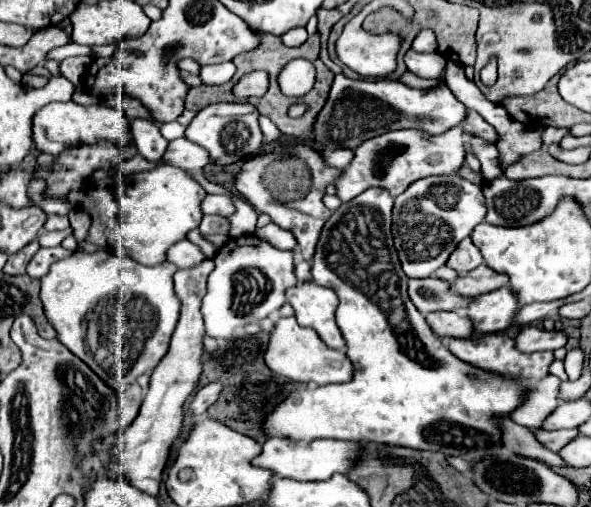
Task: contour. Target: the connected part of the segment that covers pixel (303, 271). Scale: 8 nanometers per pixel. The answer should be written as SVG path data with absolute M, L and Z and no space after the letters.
M295 259L295 275L297 275L297 281L299 283L305 283L305 281L311 281L311 273L309 273L309 265L305 265L307 261L305 259Z

